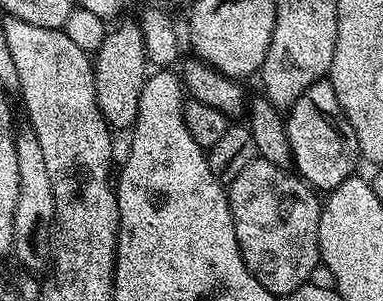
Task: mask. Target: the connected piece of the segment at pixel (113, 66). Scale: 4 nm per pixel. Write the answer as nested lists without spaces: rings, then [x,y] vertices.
[[[119,19],[106,30],[104,41],[93,53],[95,102],[112,130],[130,130],[137,119],[143,85],[149,76],[145,29],[135,21]]]

